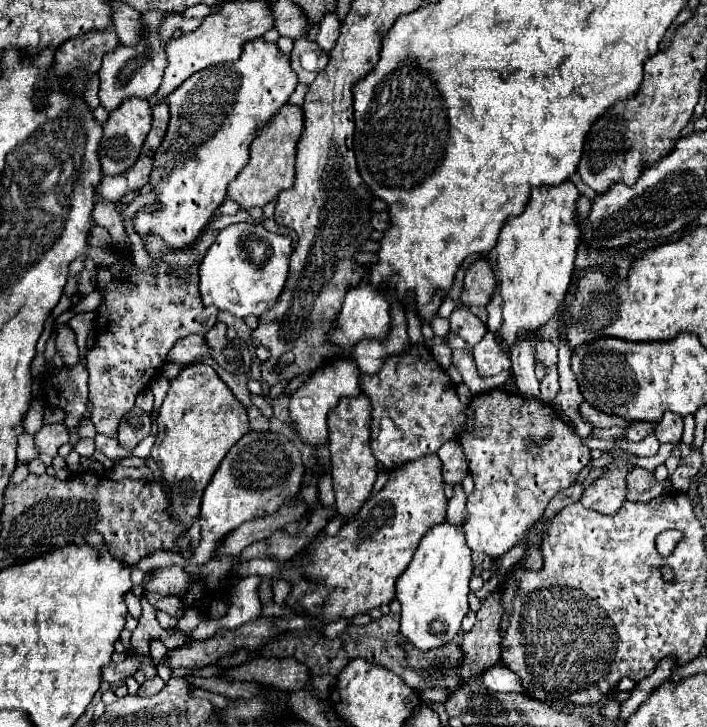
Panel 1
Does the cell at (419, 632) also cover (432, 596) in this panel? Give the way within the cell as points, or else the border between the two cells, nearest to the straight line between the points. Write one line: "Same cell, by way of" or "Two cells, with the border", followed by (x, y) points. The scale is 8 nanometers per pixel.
Same cell, by way of (421, 626)

